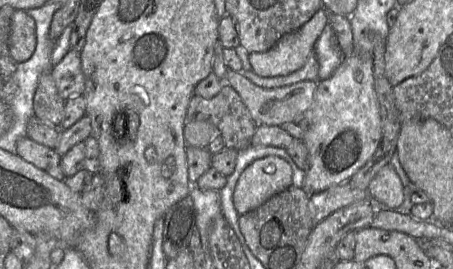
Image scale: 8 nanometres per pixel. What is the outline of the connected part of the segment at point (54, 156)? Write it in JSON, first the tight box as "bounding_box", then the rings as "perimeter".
{"bounding_box":[17,136,66,181],"perimeter":[[[28,136],[18,140],[17,154],[25,161],[47,172],[57,180],[65,181],[66,177],[61,168],[61,156],[56,149],[39,144]]]}

